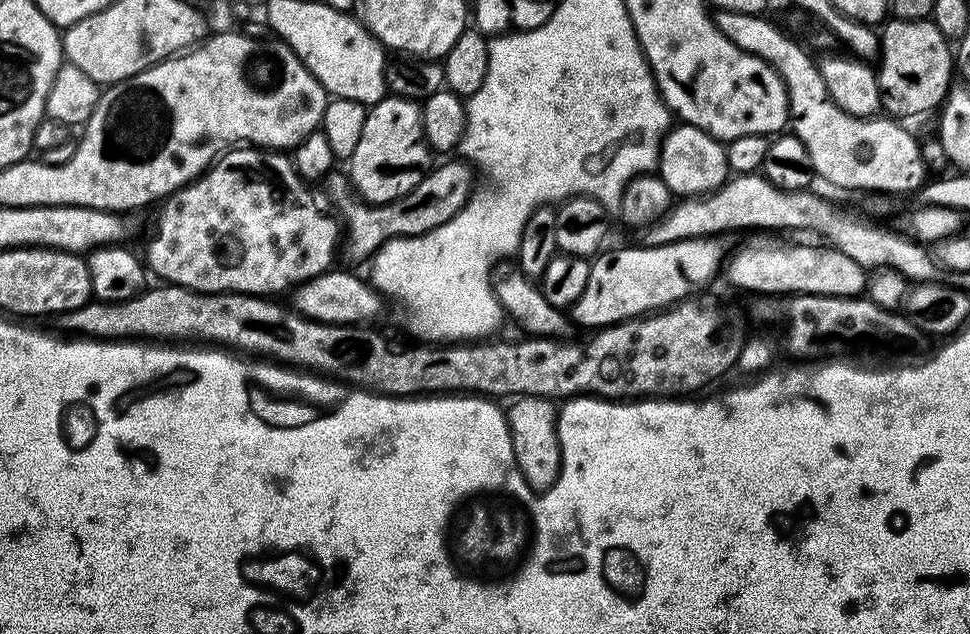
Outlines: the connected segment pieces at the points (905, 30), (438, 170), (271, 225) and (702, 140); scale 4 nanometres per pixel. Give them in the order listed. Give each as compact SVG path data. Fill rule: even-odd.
M892 18L883 28L884 32L879 33L878 57L881 109L892 118L924 116L932 111L935 113L946 99L948 88L954 83L953 45L942 34L942 30L932 24L931 19Z
M458 158L452 162L446 162L439 166L433 167L422 180L410 192L400 199L392 200L390 203L370 205L363 201L356 194L350 179L345 171L335 168L332 169L319 181L318 188L329 207L340 208L339 219L342 221L343 236L342 236L342 252L349 256L352 260L364 260L375 256L376 249L380 248L387 239L400 236L420 236L422 233L428 233L430 230L437 228L439 225L445 224L450 218L464 208L465 203L471 196L475 185L474 174L475 169L467 162Z
M248 146L248 154L252 154L252 164L230 164L230 166L222 166L221 160L217 159L215 163L213 163L212 167L208 169L208 173L210 173L210 178L206 180L206 182L198 182L193 180L191 184L186 185L184 188L179 188L177 192L172 193L171 196L167 197L163 201L162 207L164 209L160 212L160 217L156 220L156 233L152 236L152 241L148 244L148 260L146 256L146 264L150 269L151 275L152 272L159 278L161 281L170 283L170 284L181 284L184 288L192 288L195 292L244 292L248 296L262 296L265 298L276 298L279 297L279 292L284 292L289 288L289 290L295 289L297 286L304 283L305 280L312 280L316 276L320 276L321 273L327 271L333 264L331 264L334 258L334 250L339 247L340 244L340 224L339 221L333 216L330 217L328 213L330 213L327 209L324 209L323 201L319 198L319 195L311 188L313 188L309 183L306 183L299 174L296 172L295 163L291 159L288 160L283 151L280 150L269 150L267 148L258 148L255 146Z
M677 123L660 141L659 178L676 198L707 196L727 184L730 179L728 153L725 145L693 124Z

